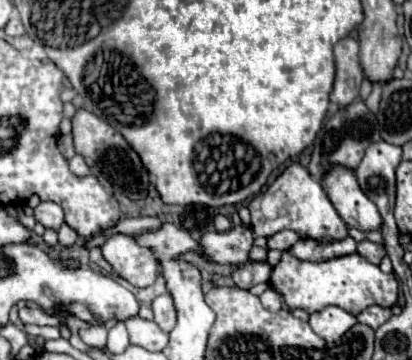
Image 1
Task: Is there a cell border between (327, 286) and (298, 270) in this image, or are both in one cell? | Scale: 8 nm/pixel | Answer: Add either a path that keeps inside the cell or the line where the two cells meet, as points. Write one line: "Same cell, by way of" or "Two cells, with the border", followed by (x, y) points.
Same cell, by way of (314, 272)

